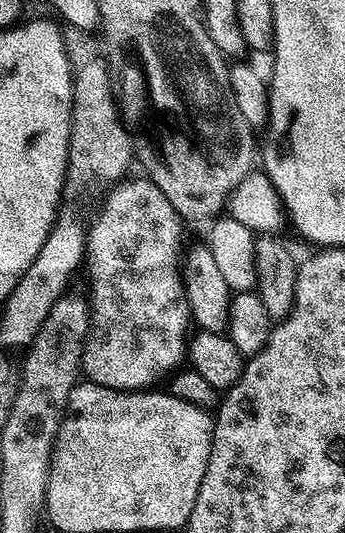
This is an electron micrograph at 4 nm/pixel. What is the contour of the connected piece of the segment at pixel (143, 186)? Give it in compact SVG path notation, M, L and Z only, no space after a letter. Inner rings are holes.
M132 178L120 180L111 187L112 190L104 198L104 207L96 214L96 219L86 230L86 270L88 266L88 295L90 303L90 333L84 344L84 361L82 363L82 374L85 379L99 386L105 386L111 390L127 390L129 392L144 392L155 384L159 378L167 379L173 372L179 371L185 365L186 355L190 350L188 322L190 326L190 309L186 297L184 275L182 273L182 255L184 248L184 226L185 223L180 213L166 200L157 183L144 178Z

